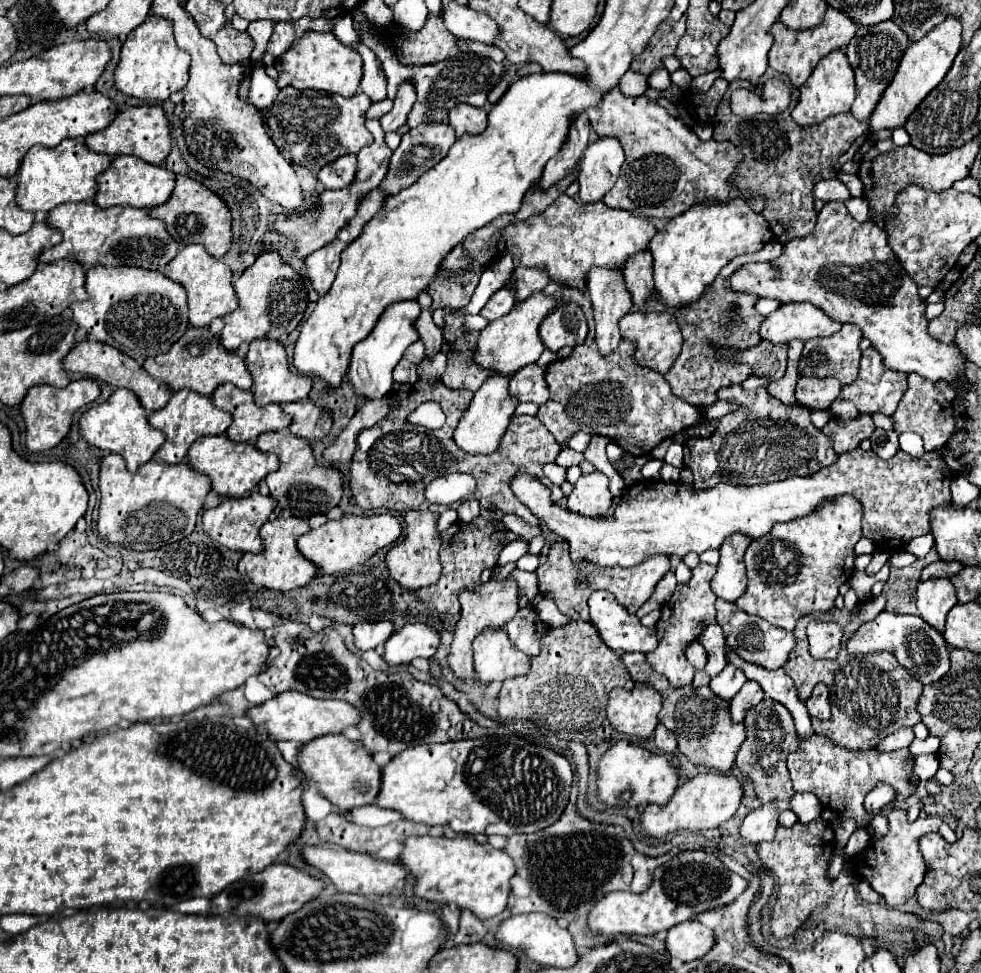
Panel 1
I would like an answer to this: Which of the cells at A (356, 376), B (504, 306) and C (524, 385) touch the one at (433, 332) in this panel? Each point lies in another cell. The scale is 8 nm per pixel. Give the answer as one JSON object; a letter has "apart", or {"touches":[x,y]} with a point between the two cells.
{"A":{"touches":[416,323]},"B":"apart","C":"apart"}

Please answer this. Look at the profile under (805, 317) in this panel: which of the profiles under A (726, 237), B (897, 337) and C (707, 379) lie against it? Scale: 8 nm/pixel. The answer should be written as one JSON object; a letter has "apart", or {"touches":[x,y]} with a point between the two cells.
{"A":"apart","B":{"touches":[815,307]},"C":{"touches":[758,327]}}

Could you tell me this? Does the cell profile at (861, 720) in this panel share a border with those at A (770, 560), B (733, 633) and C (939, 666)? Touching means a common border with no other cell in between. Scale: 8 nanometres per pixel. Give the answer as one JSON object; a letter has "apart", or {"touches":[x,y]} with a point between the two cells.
{"A":{"touches":[812,614]},"B":{"touches":[792,649]},"C":{"touches":[876,653]}}

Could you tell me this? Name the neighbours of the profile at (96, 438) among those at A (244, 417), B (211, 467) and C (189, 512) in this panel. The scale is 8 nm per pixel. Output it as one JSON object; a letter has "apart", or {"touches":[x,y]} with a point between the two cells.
{"A":"apart","B":"apart","C":{"touches":[125,462]}}

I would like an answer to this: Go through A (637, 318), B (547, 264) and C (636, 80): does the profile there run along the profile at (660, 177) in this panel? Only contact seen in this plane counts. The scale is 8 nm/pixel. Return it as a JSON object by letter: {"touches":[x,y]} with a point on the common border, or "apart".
{"A":"apart","B":{"touches":[627,210]},"C":{"touches":[628,96]}}

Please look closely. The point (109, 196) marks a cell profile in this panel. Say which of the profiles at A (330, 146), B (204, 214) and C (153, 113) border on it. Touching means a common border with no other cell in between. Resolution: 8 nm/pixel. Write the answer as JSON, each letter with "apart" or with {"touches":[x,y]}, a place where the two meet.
{"A":"apart","B":{"touches":[168,197]},"C":{"touches":[139,157]}}

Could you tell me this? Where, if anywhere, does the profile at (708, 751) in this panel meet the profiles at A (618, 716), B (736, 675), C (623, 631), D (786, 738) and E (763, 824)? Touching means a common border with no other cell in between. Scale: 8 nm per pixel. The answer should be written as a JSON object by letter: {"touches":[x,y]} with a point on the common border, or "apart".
{"A":{"touches":[655,691]},"B":{"touches":[715,696]},"C":{"touches":[634,651]},"D":{"touches":[741,744]},"E":"apart"}

